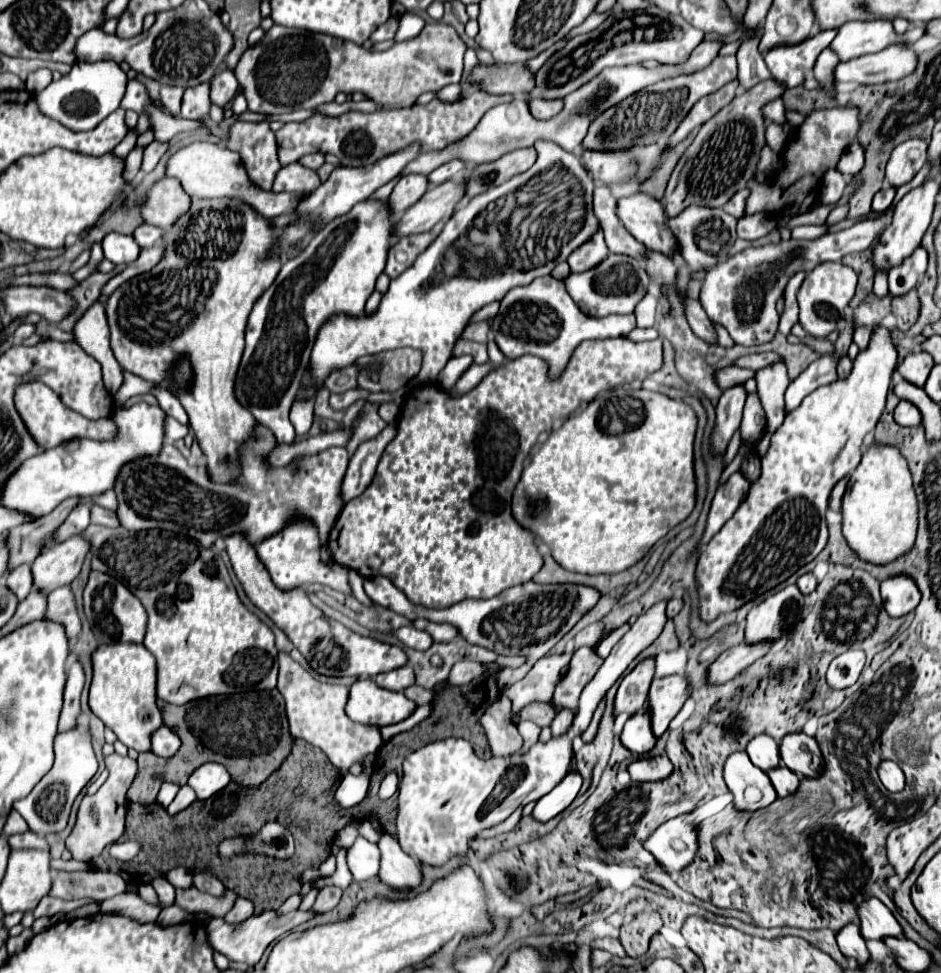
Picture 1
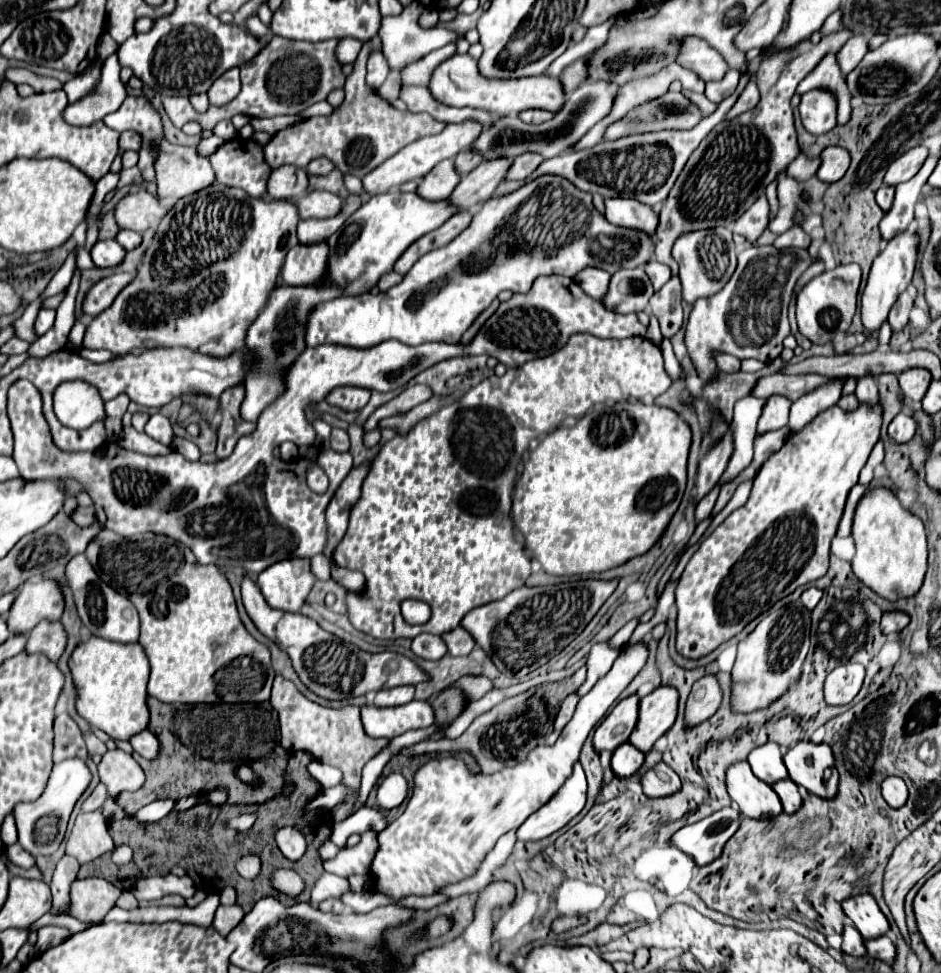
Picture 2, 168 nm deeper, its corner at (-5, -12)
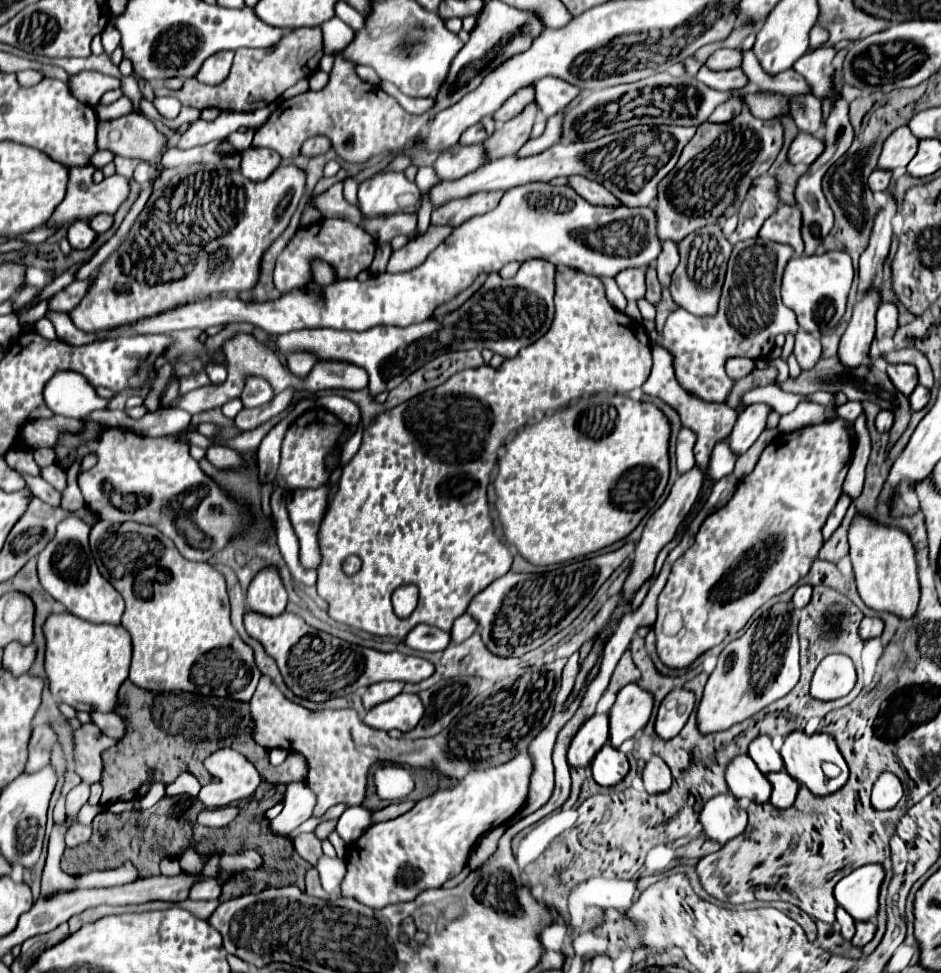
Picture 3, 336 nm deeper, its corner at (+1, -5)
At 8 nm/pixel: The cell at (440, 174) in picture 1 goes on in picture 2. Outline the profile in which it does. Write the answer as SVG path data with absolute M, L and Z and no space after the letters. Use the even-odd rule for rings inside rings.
M471 147L467 151L461 151L455 157L455 165L459 169L459 173L469 173L471 169L475 169L479 163L483 161L483 157L479 157L479 153L471 153Z

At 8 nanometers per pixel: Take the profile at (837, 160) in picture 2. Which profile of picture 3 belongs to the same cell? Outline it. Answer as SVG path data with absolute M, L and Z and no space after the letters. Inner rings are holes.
M799 132L799 136L789 146L789 162L791 164L805 164L807 168L823 154L825 142L815 138L813 134Z

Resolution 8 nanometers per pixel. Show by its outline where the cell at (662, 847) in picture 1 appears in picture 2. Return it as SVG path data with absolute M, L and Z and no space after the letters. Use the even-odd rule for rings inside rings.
M723 807L721 811L679 829L673 835L673 843L689 853L697 865L707 865L717 859L725 847L725 843L739 829L739 813L731 807Z

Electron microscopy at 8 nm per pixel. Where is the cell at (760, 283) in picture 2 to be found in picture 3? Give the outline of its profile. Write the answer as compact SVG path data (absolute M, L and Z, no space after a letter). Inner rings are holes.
M751 238L733 246L727 278L723 284L719 310L715 316L697 318L683 308L677 308L665 324L663 346L675 356L675 374L681 386L707 402L723 402L733 386L725 374L725 360L731 356L767 358L775 346L775 336L797 332L795 314L781 302L781 278L787 262L793 258L789 244L765 242Z

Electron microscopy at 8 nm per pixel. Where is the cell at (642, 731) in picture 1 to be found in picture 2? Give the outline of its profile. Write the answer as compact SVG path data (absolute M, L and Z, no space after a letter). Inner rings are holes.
M631 743L619 745L611 755L611 771L617 779L631 777L643 765L643 753L637 751Z

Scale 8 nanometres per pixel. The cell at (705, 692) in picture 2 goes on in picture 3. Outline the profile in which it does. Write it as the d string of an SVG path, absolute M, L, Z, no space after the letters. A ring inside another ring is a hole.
M675 688L661 702L655 720L655 732L665 740L677 736L685 726L685 722L689 720L693 708L695 708L695 694L685 688Z

